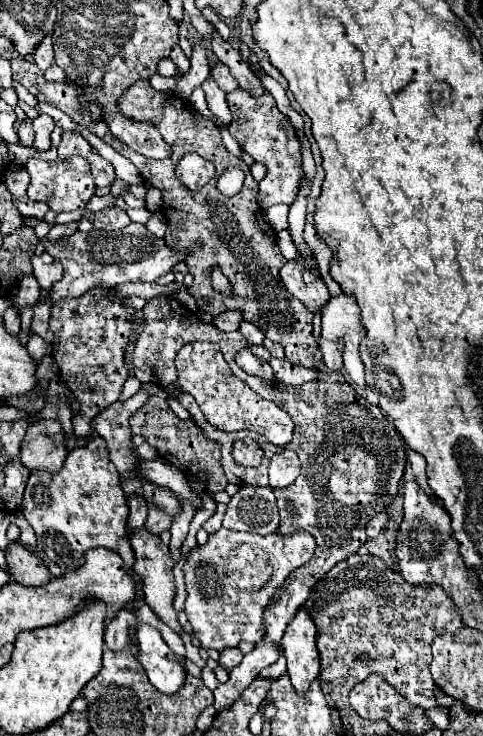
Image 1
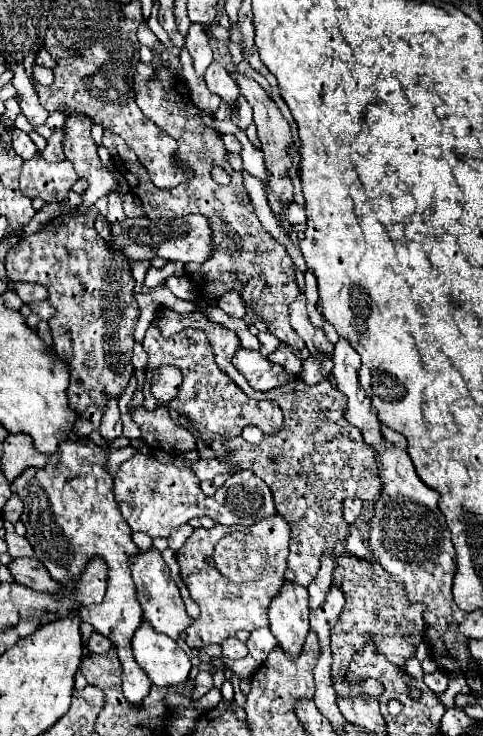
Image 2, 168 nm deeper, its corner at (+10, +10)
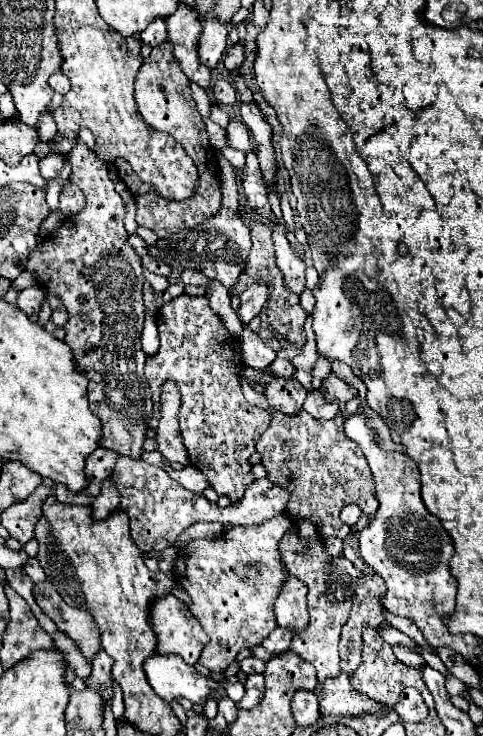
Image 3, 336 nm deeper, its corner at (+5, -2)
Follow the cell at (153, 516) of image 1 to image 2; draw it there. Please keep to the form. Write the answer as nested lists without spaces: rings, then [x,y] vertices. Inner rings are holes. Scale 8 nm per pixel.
[[[136,454],[120,466],[114,478],[114,496],[130,528],[152,538],[168,538],[182,524],[198,516],[208,516],[218,524],[252,526],[262,518],[270,518],[276,512],[270,488],[250,470],[232,474],[226,484],[216,490],[214,496],[204,496],[198,478],[192,476],[190,470],[176,468],[174,464],[162,464],[148,454]]]

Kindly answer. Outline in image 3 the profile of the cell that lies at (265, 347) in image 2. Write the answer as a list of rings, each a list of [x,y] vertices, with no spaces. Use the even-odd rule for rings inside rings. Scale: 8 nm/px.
[[[245,332],[241,336],[241,350],[243,350],[243,362],[247,366],[259,368],[259,370],[267,370],[269,364],[275,360],[275,350],[271,346],[267,346],[259,334],[255,332]]]

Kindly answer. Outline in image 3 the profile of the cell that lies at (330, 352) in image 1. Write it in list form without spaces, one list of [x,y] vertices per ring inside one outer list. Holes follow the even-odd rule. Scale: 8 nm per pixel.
[[[313,390],[307,394],[303,410],[309,412],[315,420],[331,420],[339,414],[339,404],[327,404],[323,394],[319,390]]]

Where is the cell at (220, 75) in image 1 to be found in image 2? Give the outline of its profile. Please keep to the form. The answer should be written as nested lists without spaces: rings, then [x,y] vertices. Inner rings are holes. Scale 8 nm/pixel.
[[[212,62],[206,70],[206,86],[210,92],[218,94],[226,104],[234,104],[240,96],[236,82],[230,78],[228,70],[222,68],[218,62]]]

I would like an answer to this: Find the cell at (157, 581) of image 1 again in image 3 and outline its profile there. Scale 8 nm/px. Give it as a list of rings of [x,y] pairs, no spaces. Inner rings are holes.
[[[173,594],[155,600],[151,606],[151,624],[157,634],[159,654],[177,654],[187,664],[195,664],[209,636],[191,616],[187,606]]]

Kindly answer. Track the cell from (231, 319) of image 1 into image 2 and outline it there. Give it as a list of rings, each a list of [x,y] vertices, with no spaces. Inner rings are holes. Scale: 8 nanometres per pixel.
[[[228,292],[222,298],[218,298],[218,306],[232,318],[242,318],[246,314],[246,306],[236,292]]]

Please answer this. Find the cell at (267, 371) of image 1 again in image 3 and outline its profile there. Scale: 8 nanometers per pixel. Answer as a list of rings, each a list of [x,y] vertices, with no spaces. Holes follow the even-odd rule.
[[[243,366],[241,376],[259,380],[265,386],[267,402],[275,410],[285,412],[285,414],[301,412],[307,390],[295,378],[275,378],[275,376],[267,374],[267,370],[255,370],[255,368],[249,368],[249,366]]]

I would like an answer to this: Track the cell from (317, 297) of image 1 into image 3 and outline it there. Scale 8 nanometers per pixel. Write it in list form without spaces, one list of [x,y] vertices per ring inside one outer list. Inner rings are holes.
[[[329,374],[327,380],[323,380],[323,386],[321,386],[321,392],[325,396],[327,402],[339,402],[339,404],[345,404],[349,402],[357,390],[349,384],[345,384],[343,380],[339,380],[335,374]]]

